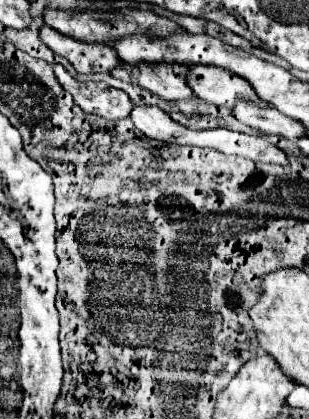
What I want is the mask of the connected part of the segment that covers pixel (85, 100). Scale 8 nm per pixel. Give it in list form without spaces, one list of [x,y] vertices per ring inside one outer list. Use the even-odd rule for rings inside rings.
[[[54,64],[54,74],[62,88],[74,96],[74,102],[90,114],[102,116],[106,120],[128,118],[134,108],[130,96],[124,90],[102,86],[96,82],[80,82],[72,78],[62,64]]]

